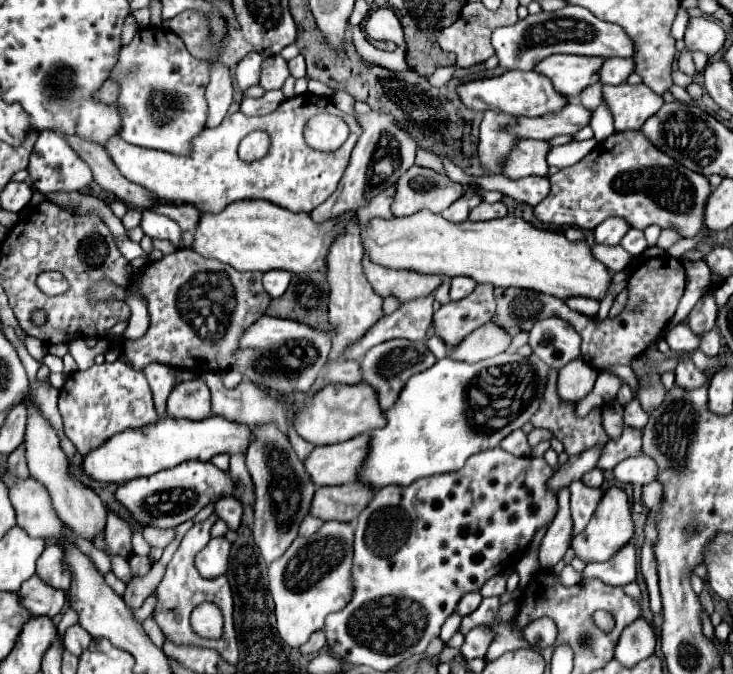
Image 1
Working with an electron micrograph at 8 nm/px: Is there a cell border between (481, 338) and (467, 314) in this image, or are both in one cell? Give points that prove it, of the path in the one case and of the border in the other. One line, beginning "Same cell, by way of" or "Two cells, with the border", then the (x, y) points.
Two cells, with the border (449, 348), (458, 346), (458, 343), (461, 343), (462, 339), (466, 338), (466, 335), (475, 331), (478, 327), (491, 322)

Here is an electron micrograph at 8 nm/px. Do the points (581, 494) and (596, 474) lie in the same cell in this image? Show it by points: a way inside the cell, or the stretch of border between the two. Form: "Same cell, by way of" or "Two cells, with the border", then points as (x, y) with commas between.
Two cells, with the border (581, 480), (583, 481), (583, 483), (585, 483), (585, 485), (588, 485), (589, 487), (604, 487)

